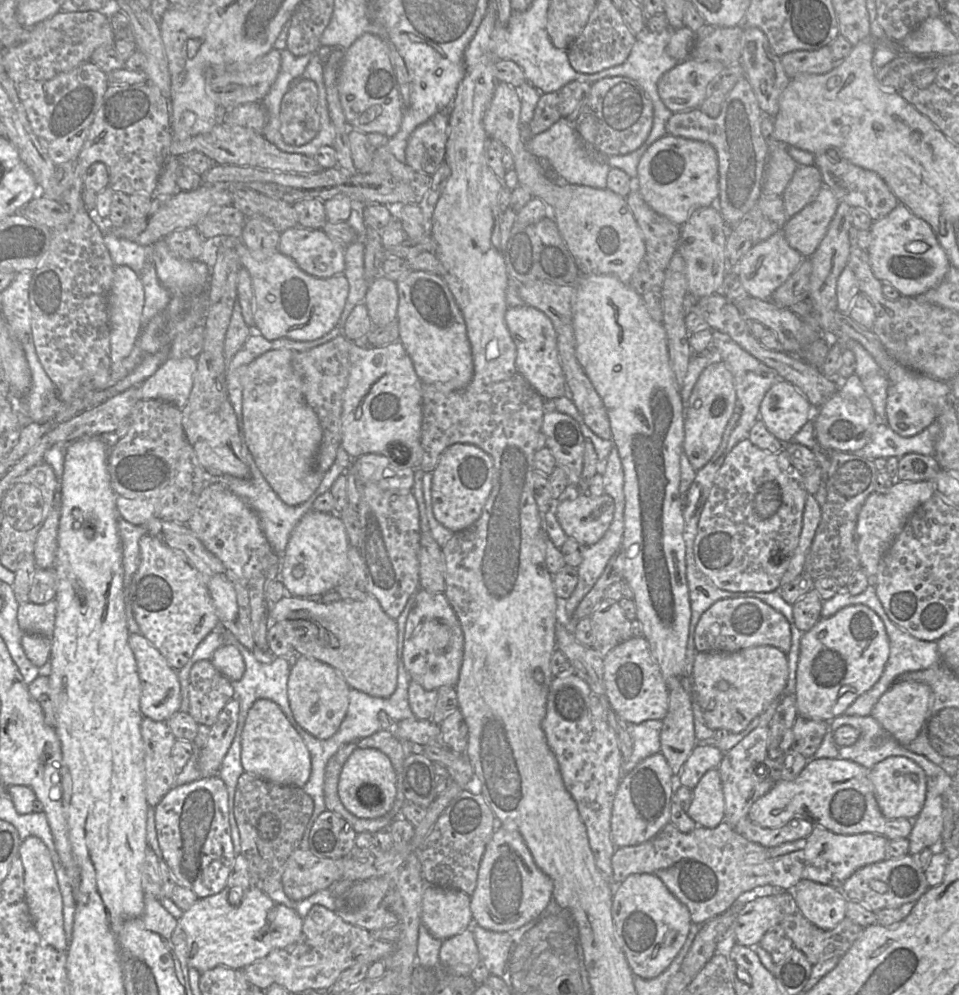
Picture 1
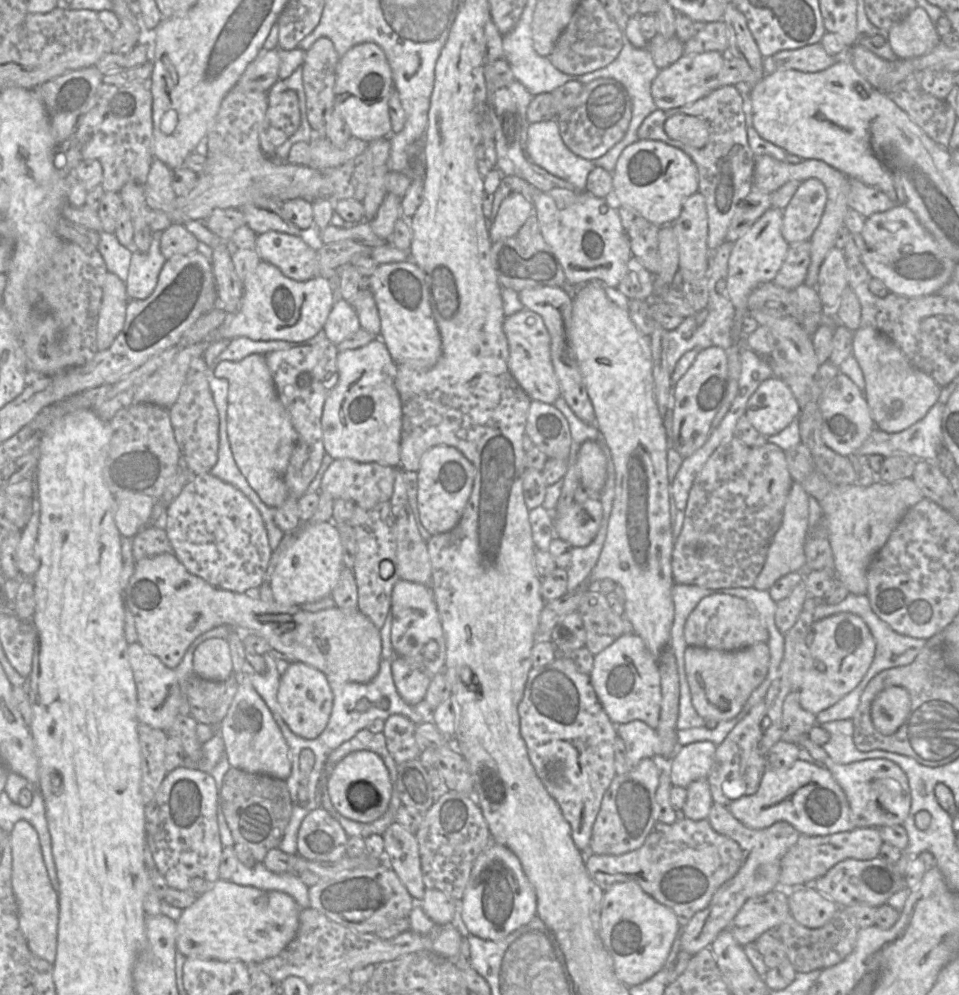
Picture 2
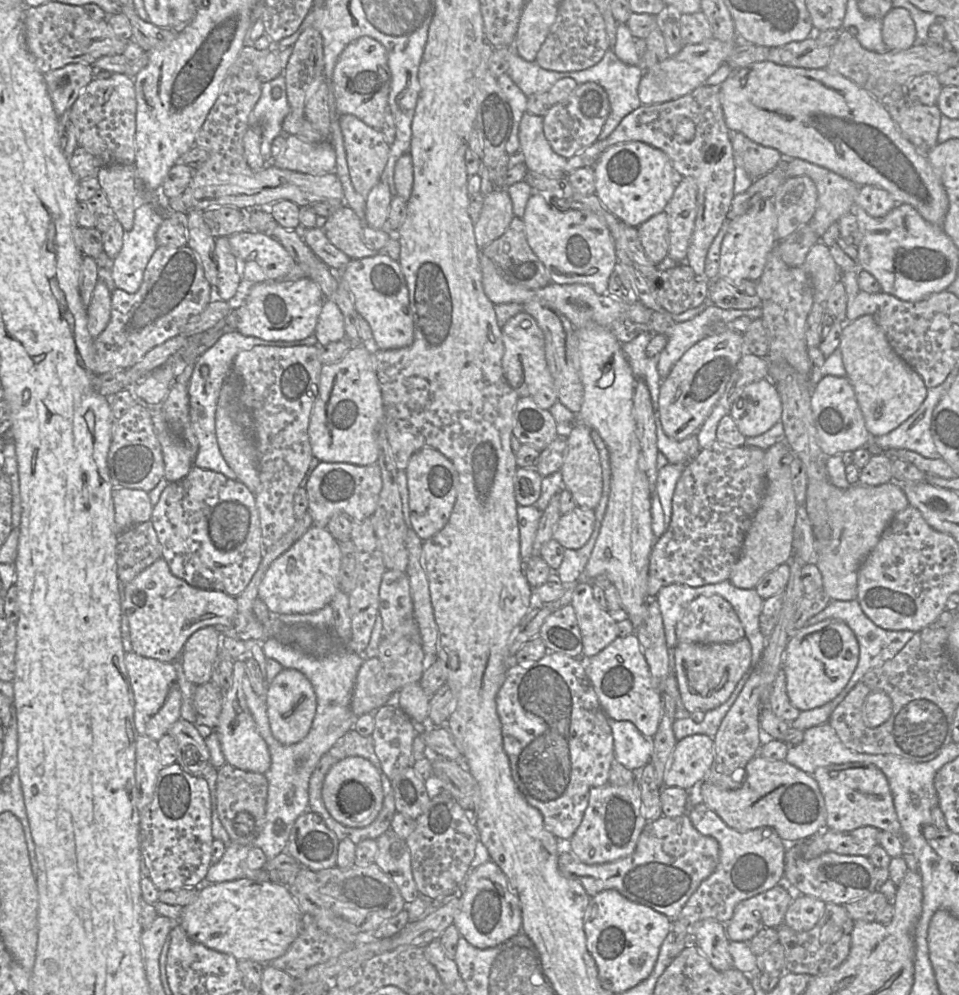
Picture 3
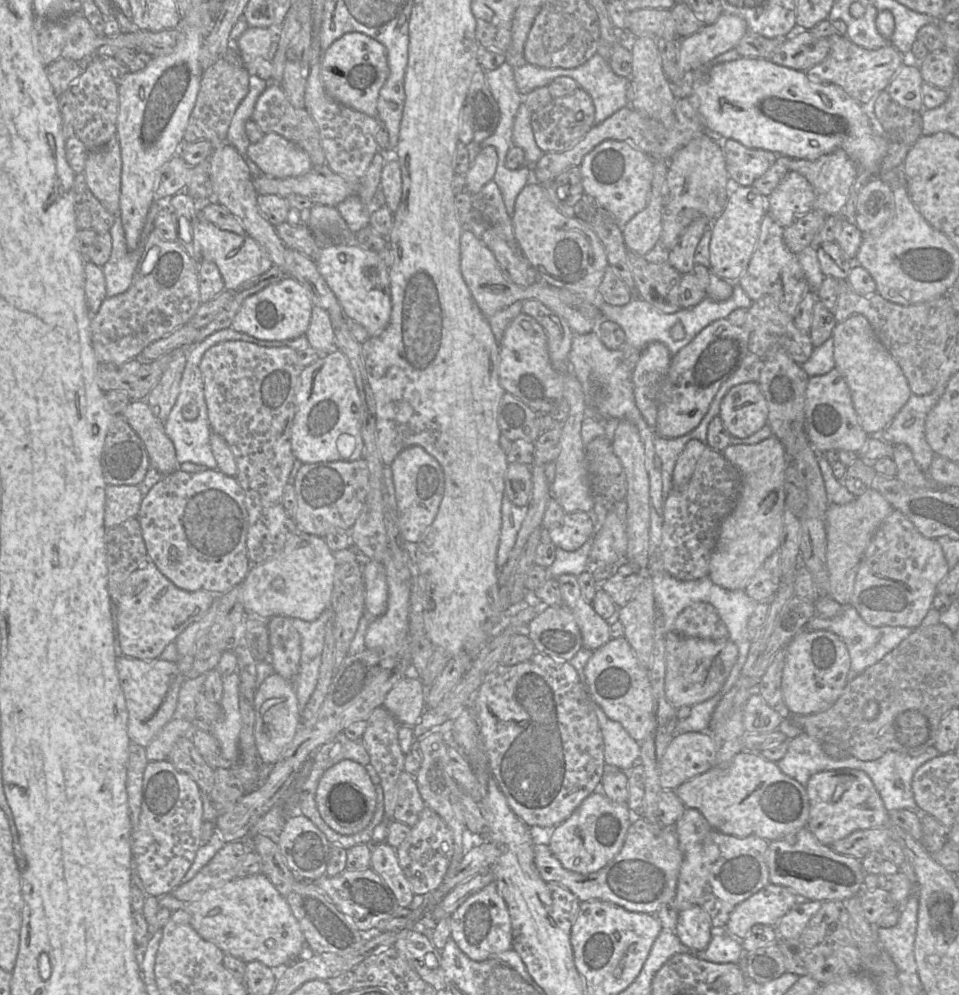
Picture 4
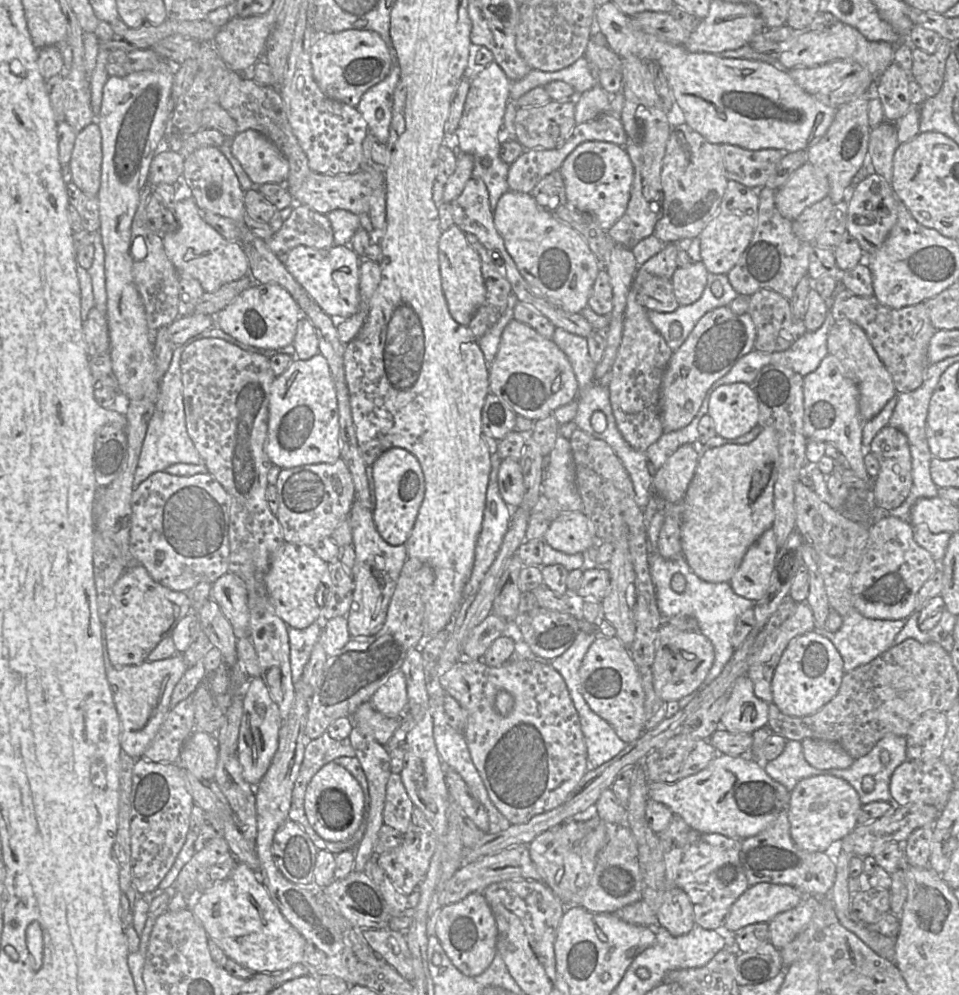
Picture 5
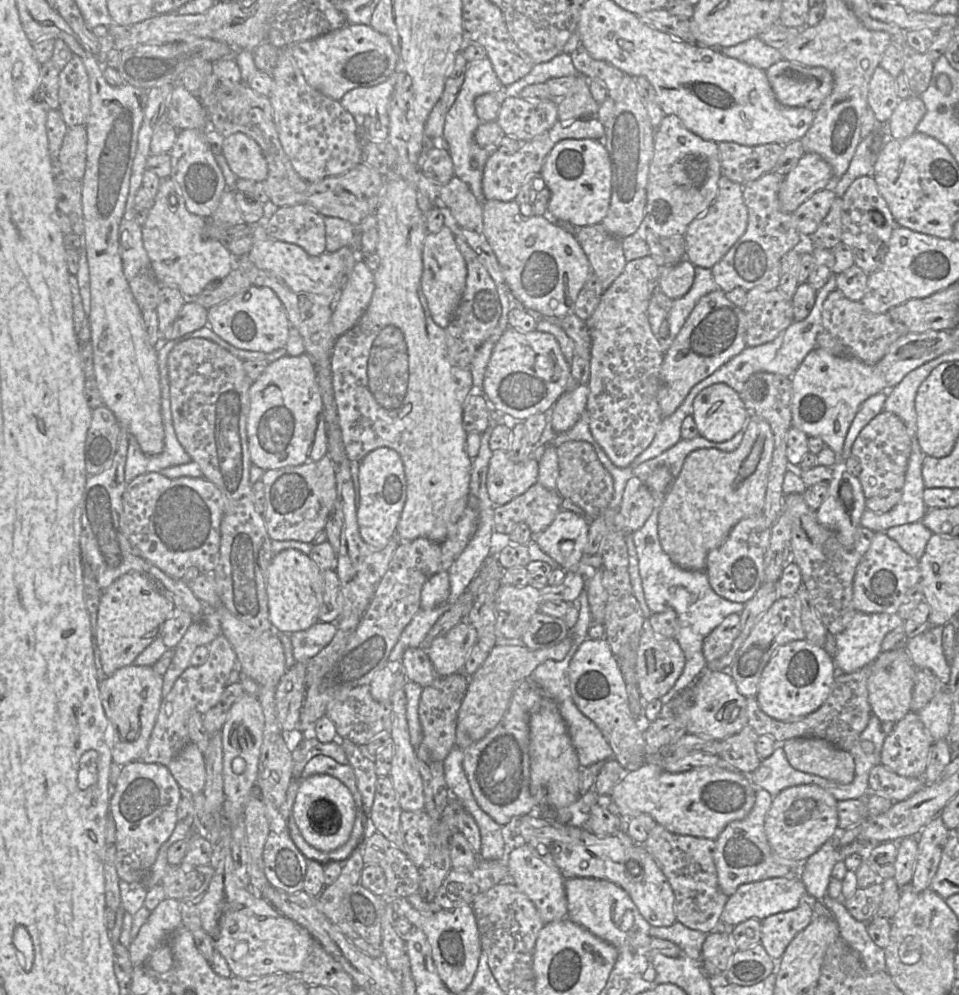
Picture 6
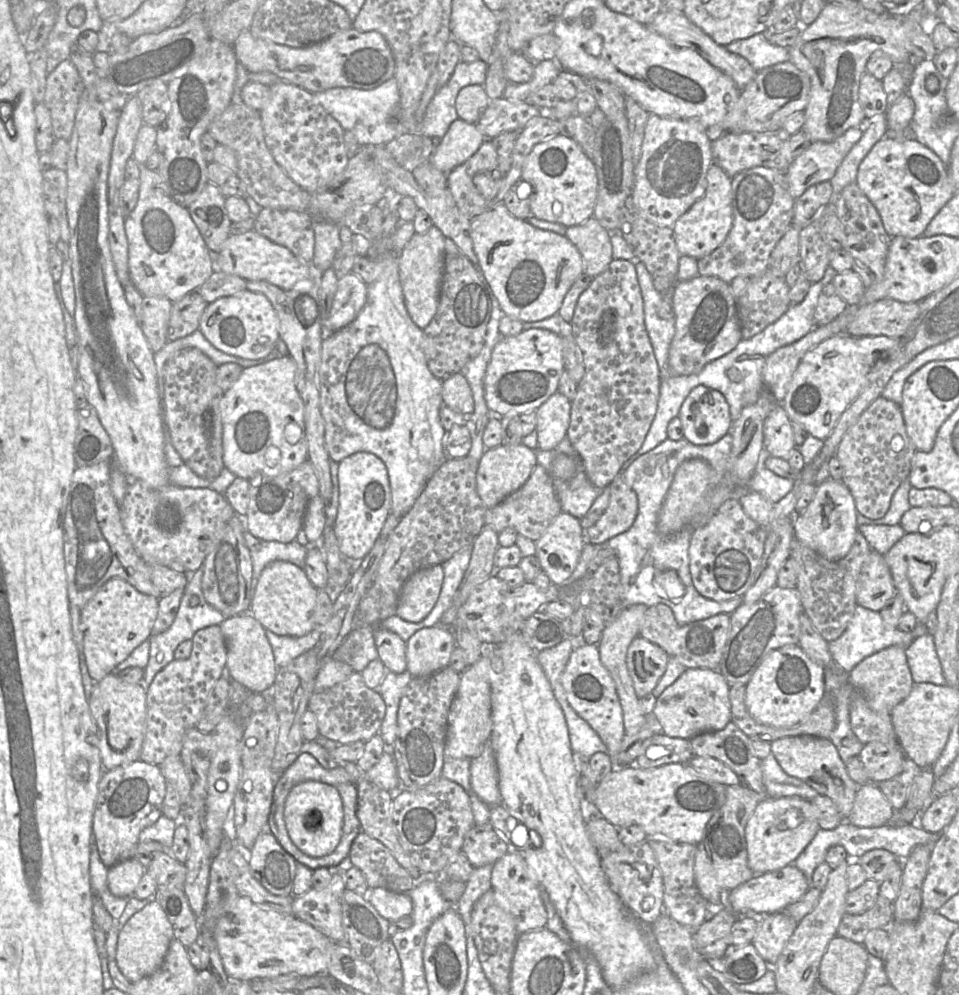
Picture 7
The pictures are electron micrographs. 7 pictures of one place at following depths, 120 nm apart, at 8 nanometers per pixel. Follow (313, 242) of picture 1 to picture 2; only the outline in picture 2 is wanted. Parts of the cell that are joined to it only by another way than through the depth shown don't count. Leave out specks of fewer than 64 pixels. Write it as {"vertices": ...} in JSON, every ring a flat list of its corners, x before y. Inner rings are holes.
{"vertices":[[275,231,258,234,256,250,262,261,276,266,288,278,307,281,318,277,317,250,299,235]]}

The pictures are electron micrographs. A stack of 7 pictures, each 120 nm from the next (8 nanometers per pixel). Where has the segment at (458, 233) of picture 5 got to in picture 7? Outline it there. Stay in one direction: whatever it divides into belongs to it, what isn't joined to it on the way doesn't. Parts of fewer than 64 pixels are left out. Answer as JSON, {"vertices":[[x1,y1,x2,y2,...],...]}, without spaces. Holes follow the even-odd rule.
{"vertices":[[434,225,425,233,412,235,398,252,399,277,408,313,415,324,424,329,437,312,440,287,445,266,445,239]]}

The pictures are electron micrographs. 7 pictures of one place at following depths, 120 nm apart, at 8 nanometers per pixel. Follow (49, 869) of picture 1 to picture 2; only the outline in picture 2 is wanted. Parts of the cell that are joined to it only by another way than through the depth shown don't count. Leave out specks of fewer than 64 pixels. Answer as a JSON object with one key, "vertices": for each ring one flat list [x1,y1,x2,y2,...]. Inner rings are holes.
{"vertices":[[24,820,15,823,8,834,12,855,12,888,19,910,19,928,30,952,53,963,56,957,59,905,58,895,49,878,38,833]]}

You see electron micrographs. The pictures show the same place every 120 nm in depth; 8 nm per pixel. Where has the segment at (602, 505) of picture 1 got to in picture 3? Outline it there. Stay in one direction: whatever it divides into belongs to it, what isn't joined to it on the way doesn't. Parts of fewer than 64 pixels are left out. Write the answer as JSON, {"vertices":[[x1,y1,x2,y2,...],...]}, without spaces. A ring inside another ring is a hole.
{"vertices":[[577,506,567,514,561,515,552,538,565,549,580,549,591,537,594,526,594,509]]}

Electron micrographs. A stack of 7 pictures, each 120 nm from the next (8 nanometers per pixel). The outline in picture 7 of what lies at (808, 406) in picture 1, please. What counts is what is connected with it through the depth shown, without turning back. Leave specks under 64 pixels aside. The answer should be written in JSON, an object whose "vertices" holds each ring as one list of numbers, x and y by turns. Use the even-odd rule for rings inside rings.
{"vertices":[[699,385,691,390,680,408,684,439,695,445,710,445,729,433,732,420,721,392]]}

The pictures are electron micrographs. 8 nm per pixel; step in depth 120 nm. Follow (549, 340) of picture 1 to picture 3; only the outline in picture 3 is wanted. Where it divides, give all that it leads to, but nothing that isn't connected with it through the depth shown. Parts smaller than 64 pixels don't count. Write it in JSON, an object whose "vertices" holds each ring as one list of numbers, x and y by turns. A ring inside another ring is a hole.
{"vertices":[[524,311,511,317,502,327,502,370,510,387,519,397,531,398,539,407,550,409,557,391,545,356,545,337,535,319]]}

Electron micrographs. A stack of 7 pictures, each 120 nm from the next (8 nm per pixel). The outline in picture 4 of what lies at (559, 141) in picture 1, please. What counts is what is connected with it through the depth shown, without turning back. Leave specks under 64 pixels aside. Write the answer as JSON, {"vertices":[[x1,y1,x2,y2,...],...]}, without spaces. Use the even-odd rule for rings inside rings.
{"vertices":[[522,103,515,115,512,135,513,144,524,151,528,167,534,166,544,155,535,141,531,116,532,111]]}

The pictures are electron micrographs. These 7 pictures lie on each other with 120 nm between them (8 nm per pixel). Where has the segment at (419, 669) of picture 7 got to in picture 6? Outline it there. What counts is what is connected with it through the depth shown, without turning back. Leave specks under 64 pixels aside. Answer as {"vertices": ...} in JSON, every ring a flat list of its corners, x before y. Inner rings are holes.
{"vertices":[[464,622,452,628,444,636,433,640,425,651,437,674,445,677,462,672,476,642,476,629,468,622]]}

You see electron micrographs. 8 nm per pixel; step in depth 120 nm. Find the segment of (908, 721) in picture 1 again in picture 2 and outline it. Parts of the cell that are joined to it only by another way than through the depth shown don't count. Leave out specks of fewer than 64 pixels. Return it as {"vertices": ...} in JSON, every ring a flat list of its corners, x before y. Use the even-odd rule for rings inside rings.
{"vertices":[[899,686,882,690,871,703,870,715,874,727,884,735,895,733,910,710,910,695]]}

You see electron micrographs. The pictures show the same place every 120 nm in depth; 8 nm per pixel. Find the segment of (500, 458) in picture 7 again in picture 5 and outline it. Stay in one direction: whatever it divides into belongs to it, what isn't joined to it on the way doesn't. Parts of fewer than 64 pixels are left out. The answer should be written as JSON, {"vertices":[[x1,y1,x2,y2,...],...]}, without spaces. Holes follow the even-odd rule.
{"vertices":[[512,457,501,460,497,483,504,502,510,507,519,507,526,493,526,487,518,460]]}

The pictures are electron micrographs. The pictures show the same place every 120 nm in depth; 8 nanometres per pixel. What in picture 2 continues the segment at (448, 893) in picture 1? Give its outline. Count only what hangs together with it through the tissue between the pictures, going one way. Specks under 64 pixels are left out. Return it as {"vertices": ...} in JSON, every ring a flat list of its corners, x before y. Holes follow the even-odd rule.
{"vertices":[[427,889,420,902,413,902,420,905,426,916,436,925,448,926,457,916,459,902,444,892,437,889]]}

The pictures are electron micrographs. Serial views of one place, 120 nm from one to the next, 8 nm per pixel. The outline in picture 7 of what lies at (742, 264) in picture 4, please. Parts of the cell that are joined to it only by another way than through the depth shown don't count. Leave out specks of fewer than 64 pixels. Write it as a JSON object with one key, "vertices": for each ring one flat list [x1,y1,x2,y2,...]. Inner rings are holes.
{"vertices":[[713,163,707,171,706,180,707,188,704,196,681,215,672,228,680,255,687,255,696,260,718,248,726,239,733,224,731,177]]}

